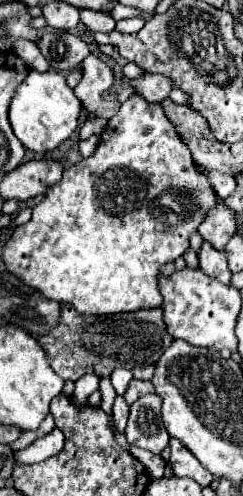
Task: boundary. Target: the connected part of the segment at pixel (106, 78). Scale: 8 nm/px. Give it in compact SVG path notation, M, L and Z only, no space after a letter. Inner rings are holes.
M94 54L84 58L84 62L82 62L82 80L74 88L74 94L80 98L82 106L88 112L100 114L100 110L104 108L102 94L106 90L110 90L112 86L114 86L112 68Z

